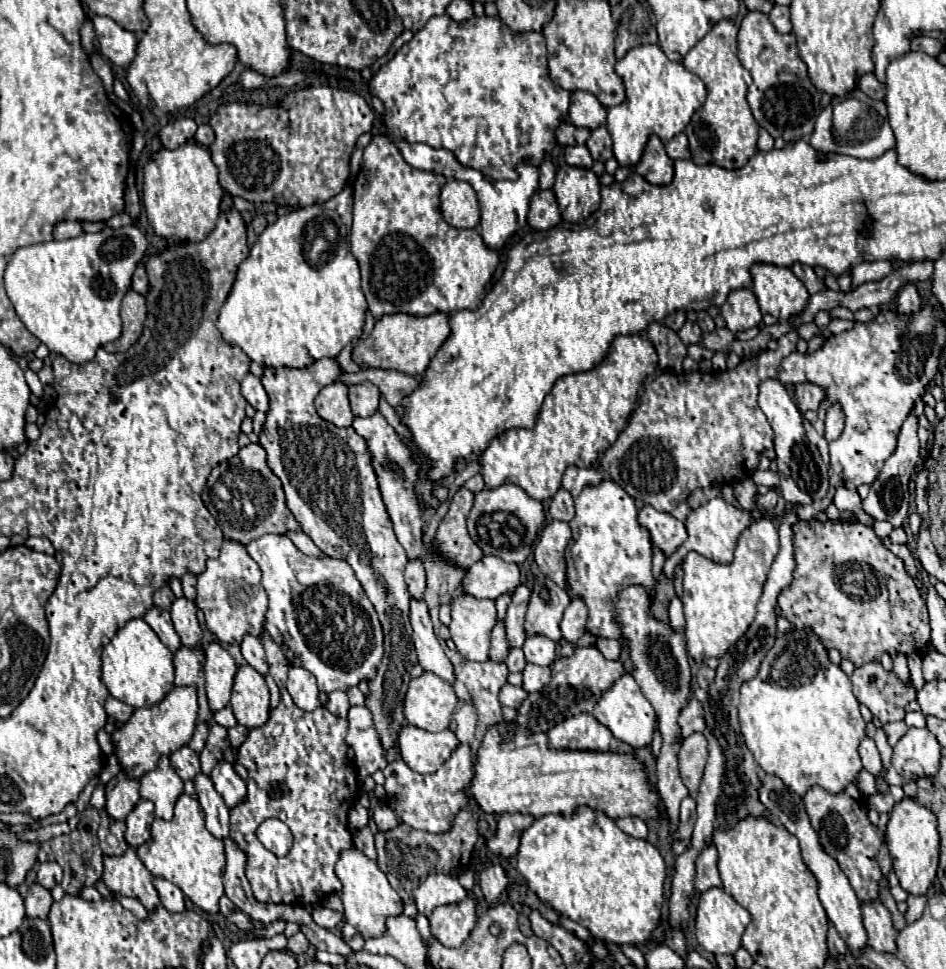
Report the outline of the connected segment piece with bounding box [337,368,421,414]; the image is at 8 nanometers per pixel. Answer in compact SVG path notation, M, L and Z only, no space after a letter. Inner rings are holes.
M367 368L367 370L359 370L355 374L343 372L337 382L343 382L345 386L353 386L353 384L361 384L361 382L373 382L381 394L385 396L385 400L395 408L397 414L401 414L401 398L407 396L409 392L413 392L413 388L421 382L421 378L413 378L395 370L375 370L375 368Z

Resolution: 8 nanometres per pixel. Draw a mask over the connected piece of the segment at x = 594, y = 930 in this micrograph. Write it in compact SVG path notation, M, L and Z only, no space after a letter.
M579 808L571 818L565 816L557 816L557 814L547 814L537 818L529 828L523 830L521 834L521 844L519 844L519 852L517 852L517 870L519 874L525 878L527 886L549 906L553 906L561 916L569 916L571 920L579 922L581 926L585 926L595 938L605 940L605 942L613 942L613 944L635 944L635 946L645 946L651 940L651 932L655 930L655 926L659 924L661 918L661 906L663 906L663 884L665 884L665 862L659 854L659 850L655 846L651 846L647 840L639 840L639 838L629 838L629 834L621 832L617 828L617 824L607 818L603 812L591 810L591 808Z

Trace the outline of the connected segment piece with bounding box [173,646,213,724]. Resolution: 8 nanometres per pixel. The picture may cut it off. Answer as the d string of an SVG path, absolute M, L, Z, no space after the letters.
M181 646L175 652L173 666L175 666L175 686L193 686L197 690L197 702L199 702L199 718L203 722L213 720L213 712L209 710L207 696L205 696L205 676L203 676L203 662L205 654L203 648L189 650Z

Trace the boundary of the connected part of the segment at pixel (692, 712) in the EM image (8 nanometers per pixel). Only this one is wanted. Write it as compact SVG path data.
M691 696L689 698L689 706L681 710L681 714L679 714L679 726L681 726L683 738L687 738L693 732L703 732L705 730L703 706L701 706L701 702L695 696Z

